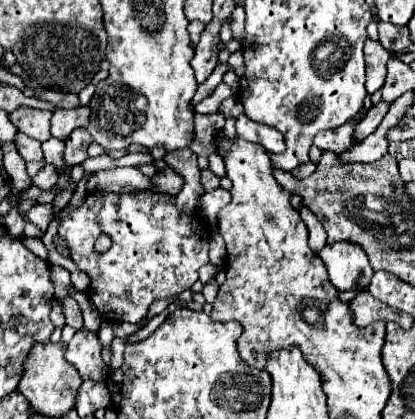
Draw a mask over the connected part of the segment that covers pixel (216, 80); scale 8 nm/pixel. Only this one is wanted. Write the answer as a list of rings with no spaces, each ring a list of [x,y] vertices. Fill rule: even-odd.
[[[227,63],[217,65],[208,79],[196,89],[196,93],[194,93],[192,101],[190,101],[190,107],[196,107],[200,101],[210,96],[216,86],[222,82],[224,74],[230,69],[231,67]]]

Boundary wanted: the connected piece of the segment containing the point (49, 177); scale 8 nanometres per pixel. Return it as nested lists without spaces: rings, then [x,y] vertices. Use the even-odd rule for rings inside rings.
[[[46,165],[44,169],[40,169],[38,171],[38,175],[32,179],[32,185],[36,185],[38,189],[42,189],[42,191],[48,191],[48,189],[52,189],[52,185],[56,185],[58,183],[58,171],[52,167],[52,165]]]

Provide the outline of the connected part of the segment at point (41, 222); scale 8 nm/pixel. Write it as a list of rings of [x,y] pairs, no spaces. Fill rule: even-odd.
[[[47,203],[47,204],[37,204],[35,206],[33,206],[27,213],[27,216],[29,217],[30,221],[37,225],[38,228],[41,230],[42,235],[40,237],[40,239],[42,238],[42,236],[44,235],[44,233],[46,232],[50,222],[51,222],[51,215],[52,215],[52,207],[53,207],[53,203]]]

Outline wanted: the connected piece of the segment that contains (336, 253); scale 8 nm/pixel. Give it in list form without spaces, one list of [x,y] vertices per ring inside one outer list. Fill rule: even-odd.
[[[336,241],[326,245],[318,257],[322,259],[328,277],[338,291],[366,287],[372,279],[374,271],[360,245],[352,245],[350,241]]]

